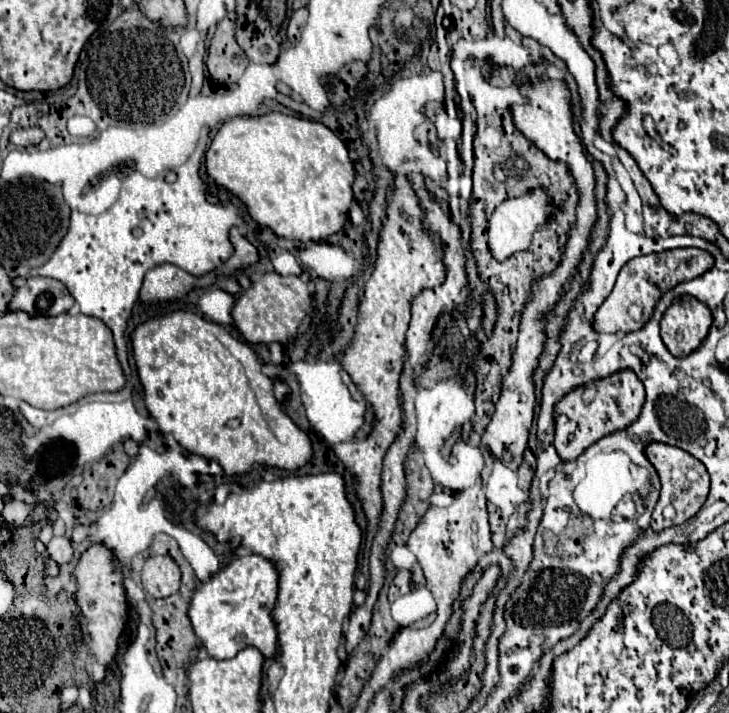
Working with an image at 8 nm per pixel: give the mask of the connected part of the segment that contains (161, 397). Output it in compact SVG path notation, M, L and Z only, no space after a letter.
M174 310L138 324L130 334L130 340L144 390L144 404L158 428L172 434L182 448L208 460L218 460L226 474L250 472L256 462L284 470L298 470L310 460L312 444L308 434L280 410L272 392L272 380L262 374L262 362L254 350L232 338L228 330L204 320L200 314Z

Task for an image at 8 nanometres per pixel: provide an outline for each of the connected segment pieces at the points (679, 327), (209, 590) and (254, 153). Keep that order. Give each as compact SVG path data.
M678 296L660 320L660 336L674 356L688 356L712 324L712 312L694 296Z
M254 554L238 556L230 564L220 568L216 574L212 574L210 580L200 582L196 586L190 598L188 618L202 648L216 660L226 660L230 656L236 656L246 646L258 648L264 656L274 656L274 624L270 624L270 608L274 608L276 596L278 596L278 572L274 572L274 564Z
M270 112L270 114L264 114L264 116L236 116L236 118L230 118L222 124L222 128L218 130L218 134L214 136L208 152L206 152L206 174L212 182L216 182L220 188L232 192L248 210L250 218L254 222L258 222L260 226L264 228L270 228L276 236L284 236L288 240L300 240L300 242L308 242L308 240L320 240L320 238L328 238L336 232L342 230L344 222L346 222L346 212L354 200L354 192L352 192L352 184L354 184L354 164L350 162L348 158L348 148L346 144L330 130L326 128L324 124L320 122L312 122L312 120L306 120L306 118L298 118L298 116L288 116L288 114L282 114L282 112Z

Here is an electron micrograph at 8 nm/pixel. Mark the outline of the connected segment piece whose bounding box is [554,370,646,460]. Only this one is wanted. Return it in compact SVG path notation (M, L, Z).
M618 370L606 378L598 378L592 382L596 386L594 400L590 404L584 404L582 400L582 386L570 390L566 396L562 396L560 402L554 406L554 430L556 430L556 450L562 460L574 460L578 458L594 440L600 440L602 436L610 432L618 432L620 428L626 428L626 424L632 424L638 418L638 412L642 410L644 400L644 384L632 370Z

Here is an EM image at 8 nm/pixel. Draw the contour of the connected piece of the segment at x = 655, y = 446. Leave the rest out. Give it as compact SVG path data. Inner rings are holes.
M650 442L644 448L644 454L652 462L652 466L656 468L660 484L662 484L658 504L656 504L652 520L650 520L652 530L660 532L668 526L676 526L676 524L682 524L688 518L692 518L702 508L702 504L708 496L708 490L710 490L710 478L708 478L705 466L700 460L696 460L694 456L684 452L682 448L668 446L662 442ZM682 476L688 476L688 478L682 478Z

